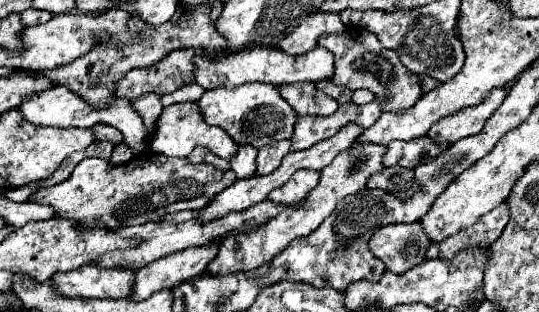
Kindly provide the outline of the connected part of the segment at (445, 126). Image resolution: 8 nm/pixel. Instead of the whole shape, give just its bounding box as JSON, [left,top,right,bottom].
[428,86,508,144]

